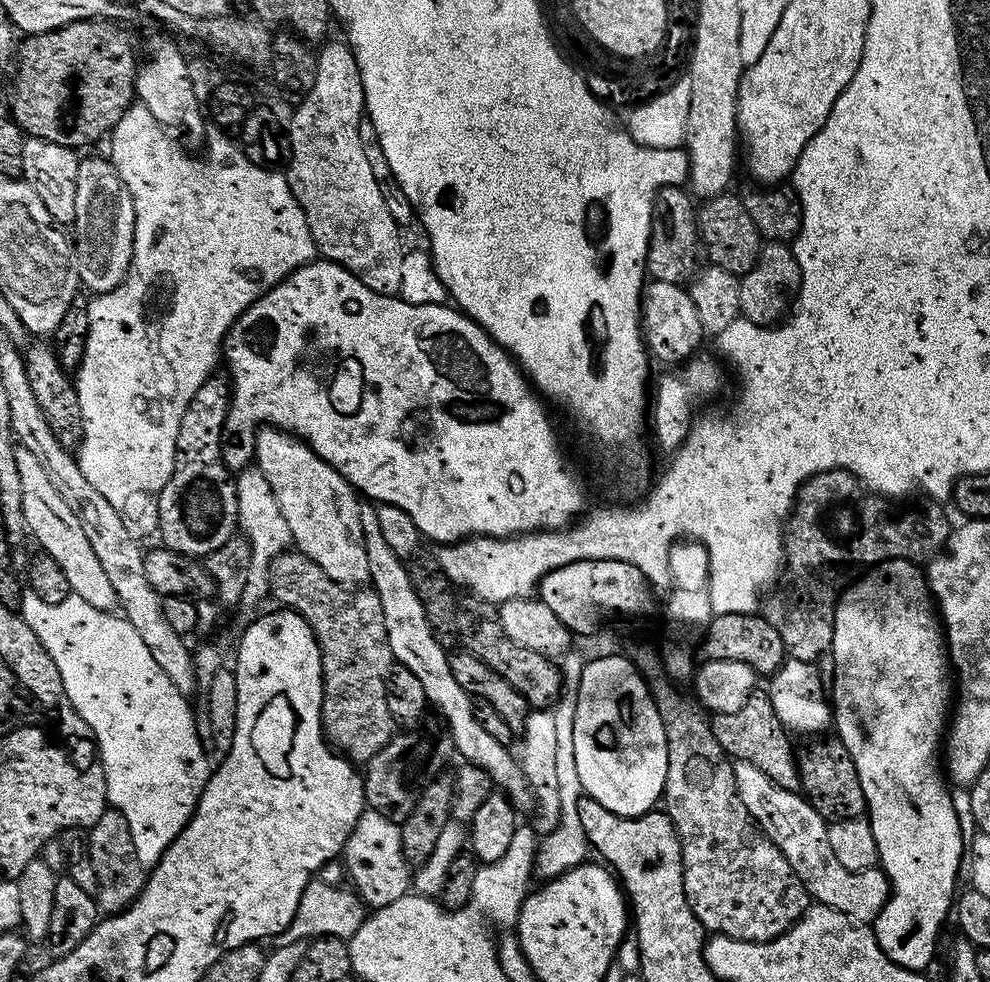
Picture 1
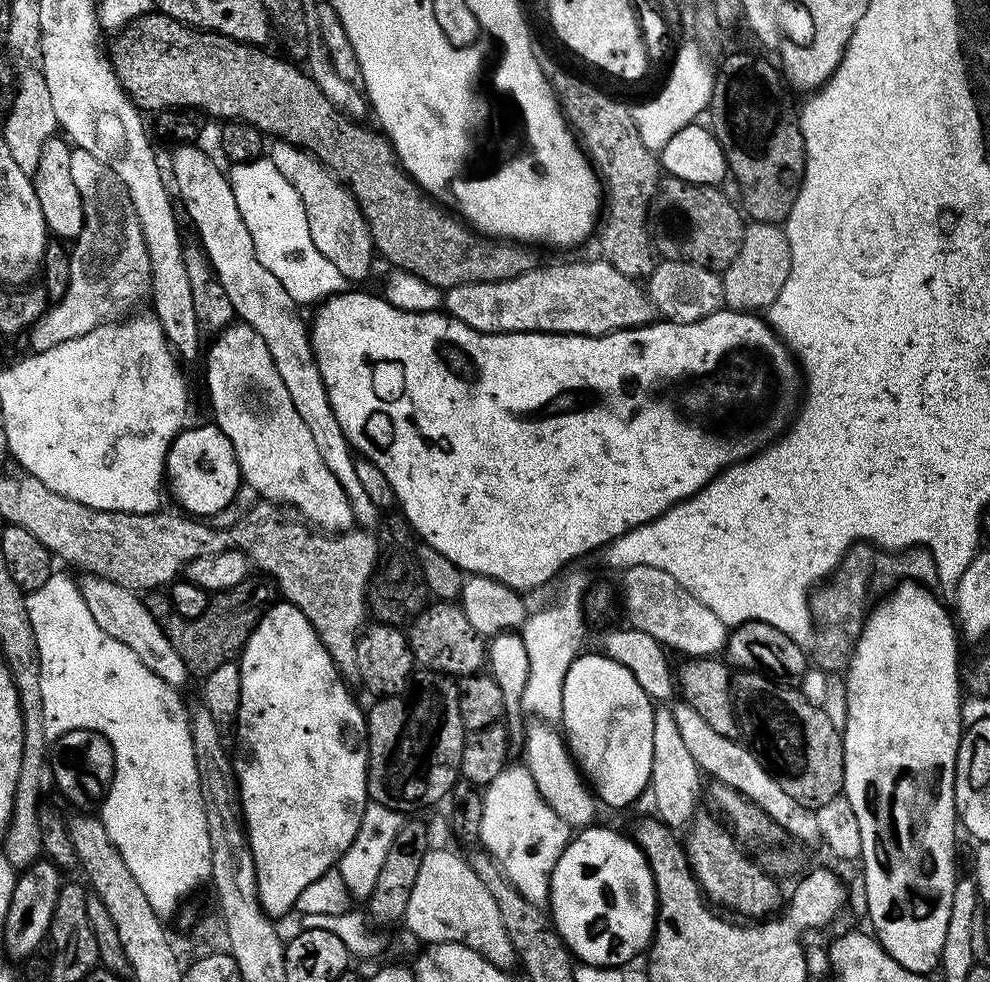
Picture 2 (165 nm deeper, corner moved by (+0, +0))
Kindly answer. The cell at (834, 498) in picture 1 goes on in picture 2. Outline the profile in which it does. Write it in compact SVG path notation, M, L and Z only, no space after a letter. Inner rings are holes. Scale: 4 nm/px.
M863 542L852 545L830 579L811 593L811 620L816 644L816 649L810 652L811 663L827 674L843 673L852 659L864 622L877 601L905 580L914 580L925 586L935 585L937 563L923 546L885 550Z

